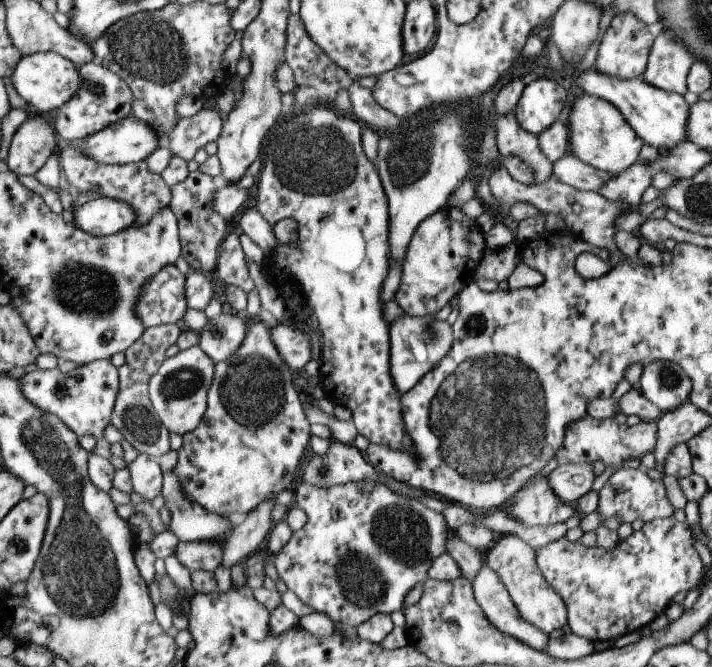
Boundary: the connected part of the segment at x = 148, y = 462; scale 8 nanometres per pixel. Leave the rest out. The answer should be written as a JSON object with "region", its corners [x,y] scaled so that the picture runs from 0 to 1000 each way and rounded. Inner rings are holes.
{"region":[[[197,679],[178,700],[183,705],[187,735],[202,747],[202,753],[211,754],[225,741],[229,730],[229,709],[222,688]]]}

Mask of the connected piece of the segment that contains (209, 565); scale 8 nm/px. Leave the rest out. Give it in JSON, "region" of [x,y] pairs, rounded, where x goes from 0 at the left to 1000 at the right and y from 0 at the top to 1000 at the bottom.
{"region":[[[281,810],[281,813],[253,811],[246,832],[265,856],[303,855],[312,841],[316,810]]]}

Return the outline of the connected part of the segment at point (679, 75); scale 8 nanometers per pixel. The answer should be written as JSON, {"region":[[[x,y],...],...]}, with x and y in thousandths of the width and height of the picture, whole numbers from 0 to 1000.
{"region":[[[938,42],[920,57],[910,85],[903,120],[938,138],[956,142],[965,138],[965,114],[975,96],[972,78],[958,60]]]}

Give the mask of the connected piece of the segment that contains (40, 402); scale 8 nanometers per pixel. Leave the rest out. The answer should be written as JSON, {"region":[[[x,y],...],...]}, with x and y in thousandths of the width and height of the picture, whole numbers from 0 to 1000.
{"region":[[[140,538],[128,543],[126,546],[110,547],[104,555],[88,559],[84,553],[52,553],[48,558],[38,558],[38,561],[28,567],[28,582],[34,588],[34,594],[42,600],[45,606],[51,606],[53,612],[59,612],[62,618],[81,624],[84,630],[101,642],[101,648],[107,648],[107,654],[132,654],[140,657],[145,654],[149,639],[156,634],[157,616],[162,607],[163,595],[167,585],[167,561],[166,550],[157,546],[156,538]]]}

